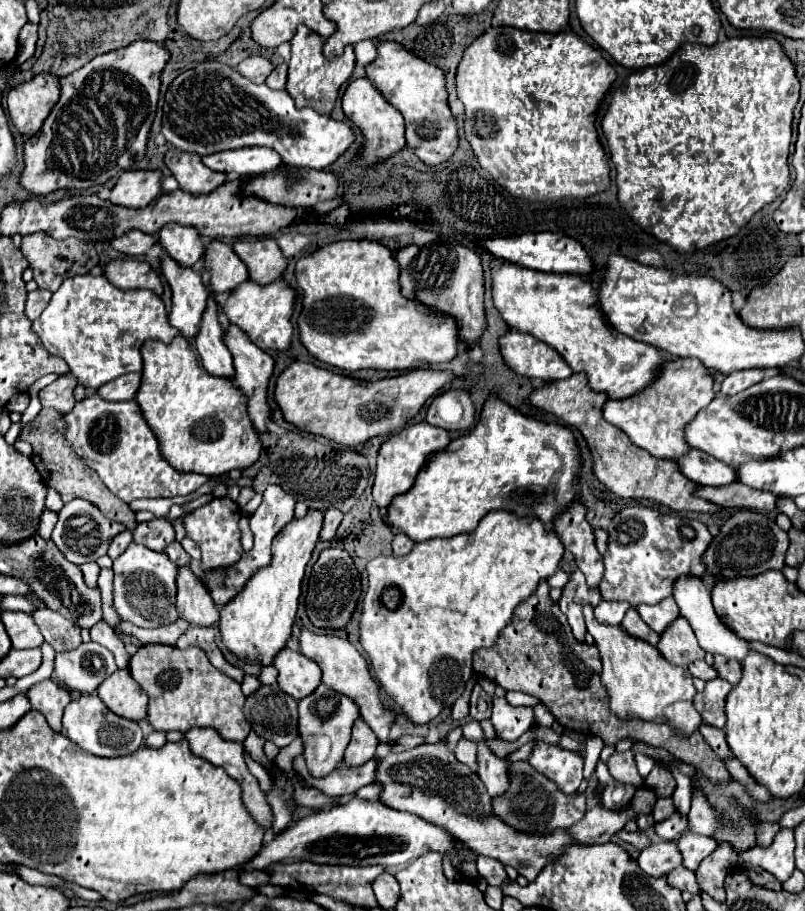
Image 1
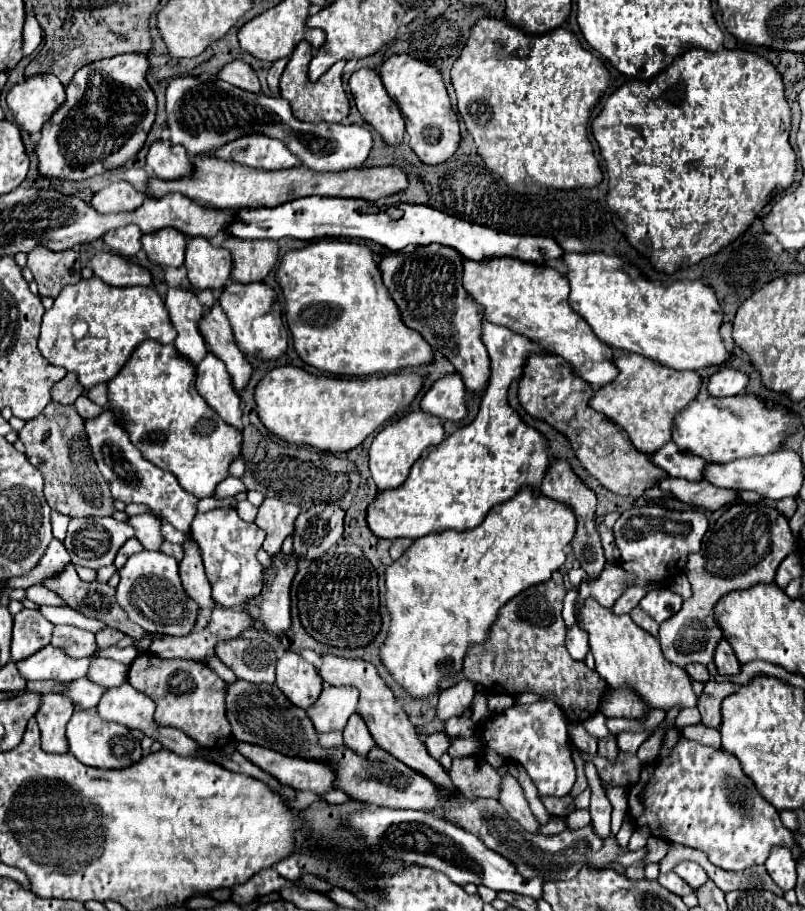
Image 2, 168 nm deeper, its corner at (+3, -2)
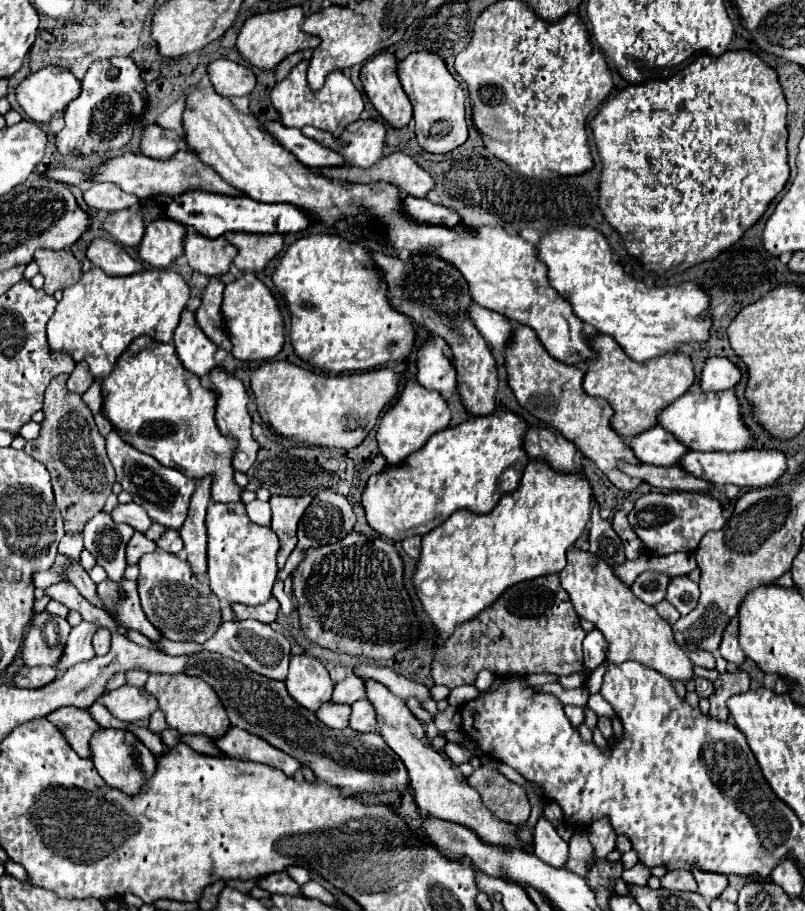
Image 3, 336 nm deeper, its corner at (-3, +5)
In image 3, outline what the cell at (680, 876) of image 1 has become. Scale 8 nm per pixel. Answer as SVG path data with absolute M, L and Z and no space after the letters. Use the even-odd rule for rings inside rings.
M671 870L661 878L661 886L667 890L685 890L685 892L697 892L697 882L691 872L687 870Z

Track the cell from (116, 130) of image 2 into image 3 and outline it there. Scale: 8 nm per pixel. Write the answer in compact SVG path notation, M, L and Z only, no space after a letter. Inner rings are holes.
M131 58L97 60L87 70L81 96L65 110L65 128L57 134L57 148L61 154L91 154L123 148L137 126L137 118L145 106L145 82Z

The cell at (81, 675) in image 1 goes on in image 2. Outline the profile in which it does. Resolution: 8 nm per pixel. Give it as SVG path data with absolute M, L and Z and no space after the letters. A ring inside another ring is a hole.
M91 655L91 665L87 671L87 677L101 687L117 687L127 681L127 669L129 669L127 665L123 665L115 659Z

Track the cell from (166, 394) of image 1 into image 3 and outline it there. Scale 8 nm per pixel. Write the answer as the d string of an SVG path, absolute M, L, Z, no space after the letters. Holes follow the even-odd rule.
M147 336L135 338L115 362L111 374L101 378L101 394L103 414L111 420L121 440L189 478L201 480L213 474L213 500L241 502L243 488L235 484L231 466L235 440L225 438L215 424L217 396L203 388L199 376L183 368L171 342L161 344Z

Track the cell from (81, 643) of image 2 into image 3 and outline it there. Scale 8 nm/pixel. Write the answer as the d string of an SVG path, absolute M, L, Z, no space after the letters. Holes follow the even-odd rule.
M99 630L99 632L95 634L95 638L93 638L93 648L95 648L95 654L97 654L97 656L107 654L109 648L111 648L111 632Z

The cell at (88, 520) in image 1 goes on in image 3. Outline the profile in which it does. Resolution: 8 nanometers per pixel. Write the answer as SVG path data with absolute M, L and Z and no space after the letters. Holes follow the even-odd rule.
M99 512L99 516L91 518L83 530L85 548L95 556L97 564L113 582L123 580L127 568L125 546L133 532L135 530L127 524L115 524L105 512Z

